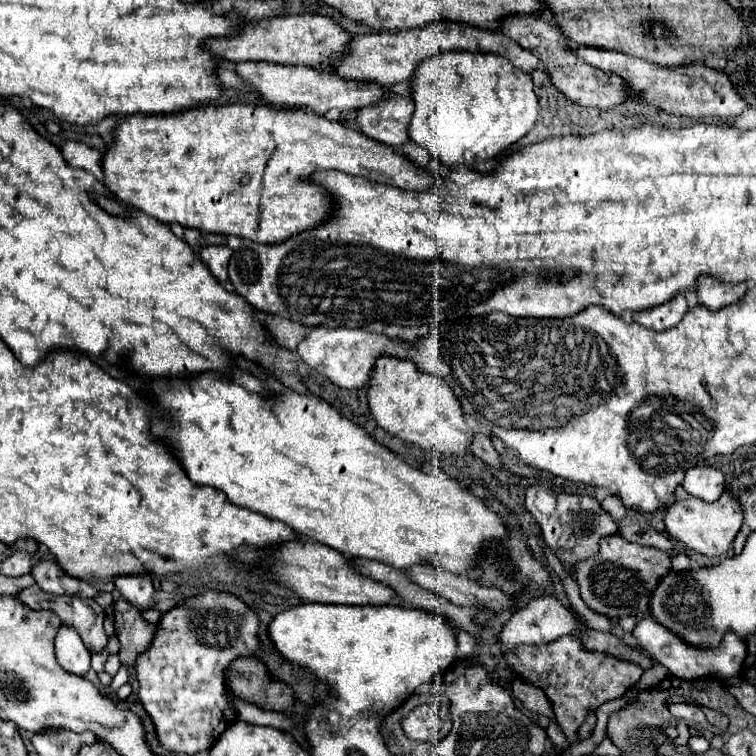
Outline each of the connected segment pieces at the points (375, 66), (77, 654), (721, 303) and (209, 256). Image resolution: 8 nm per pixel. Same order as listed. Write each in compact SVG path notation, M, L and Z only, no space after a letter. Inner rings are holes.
M436 20L430 22L422 28L412 28L412 30L390 30L390 32L372 32L372 34L362 34L354 36L350 44L350 54L342 60L336 60L336 72L344 78L352 80L376 80L378 84L398 84L398 82L408 82L412 72L424 62L426 58L444 54L444 52L492 52L506 56L516 64L516 68L524 70L530 74L532 70L540 68L540 58L534 56L532 52L526 52L516 44L512 38L502 36L502 32L492 32L492 30L482 30L470 24L458 24L458 22L448 22L448 20Z
M74 628L58 630L56 660L70 674L84 676L90 670L90 650L84 648L84 644Z
M700 276L700 286L698 286L698 302L718 310L728 304L738 302L746 294L748 286L744 282L732 284L732 282L722 282L714 276Z
M206 246L200 250L200 258L210 268L210 272L216 276L218 282L228 280L228 260L232 256L232 250L228 246Z

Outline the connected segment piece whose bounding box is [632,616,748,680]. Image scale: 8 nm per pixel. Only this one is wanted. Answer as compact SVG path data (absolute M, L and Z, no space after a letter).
M648 616L640 620L632 632L638 640L638 644L650 652L654 660L658 660L662 666L666 666L674 676L684 678L684 680L696 680L702 676L710 674L720 674L722 678L732 678L742 670L745 658L747 656L746 642L738 638L732 630L728 630L720 642L718 648L696 648L688 642L684 642L680 636L676 636L672 630L664 628L662 624L656 624L654 616Z

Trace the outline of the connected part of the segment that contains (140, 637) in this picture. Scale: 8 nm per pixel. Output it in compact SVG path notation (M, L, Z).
M116 600L114 622L120 640L120 664L128 666L128 674L136 674L136 658L152 644L156 634L156 624L144 620L142 612L128 604L126 600Z

